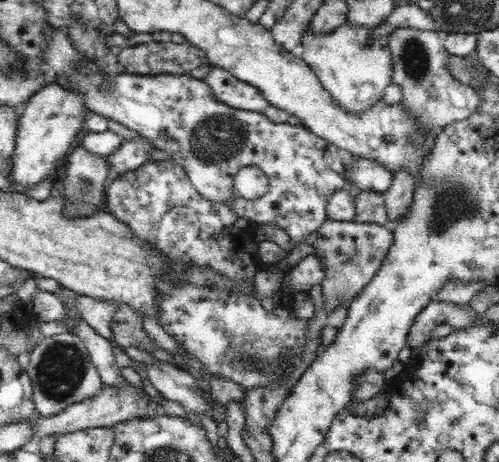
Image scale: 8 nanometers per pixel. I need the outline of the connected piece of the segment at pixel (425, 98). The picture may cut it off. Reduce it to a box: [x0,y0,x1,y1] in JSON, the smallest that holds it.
[390,28,483,129]

